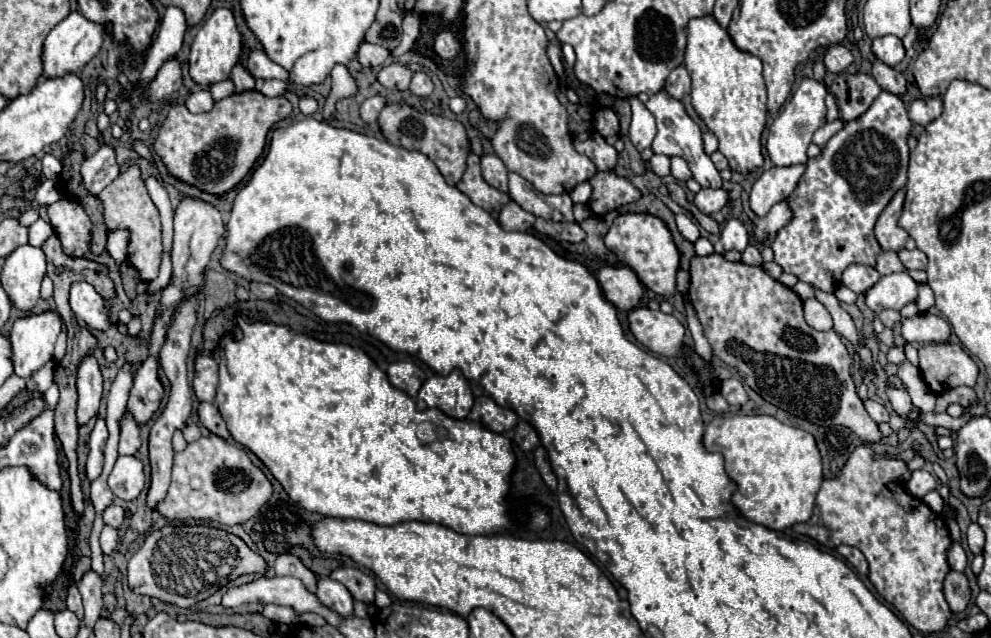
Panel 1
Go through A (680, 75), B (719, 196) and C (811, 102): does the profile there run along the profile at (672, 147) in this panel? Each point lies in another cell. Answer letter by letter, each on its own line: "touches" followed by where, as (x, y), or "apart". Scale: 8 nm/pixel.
A: touches (671, 94)
B: touches (712, 187)
C: apart

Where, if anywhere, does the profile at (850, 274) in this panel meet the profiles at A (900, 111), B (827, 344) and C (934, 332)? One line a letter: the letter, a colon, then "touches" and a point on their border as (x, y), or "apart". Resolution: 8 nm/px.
A: touches (852, 264)
B: apart
C: apart

